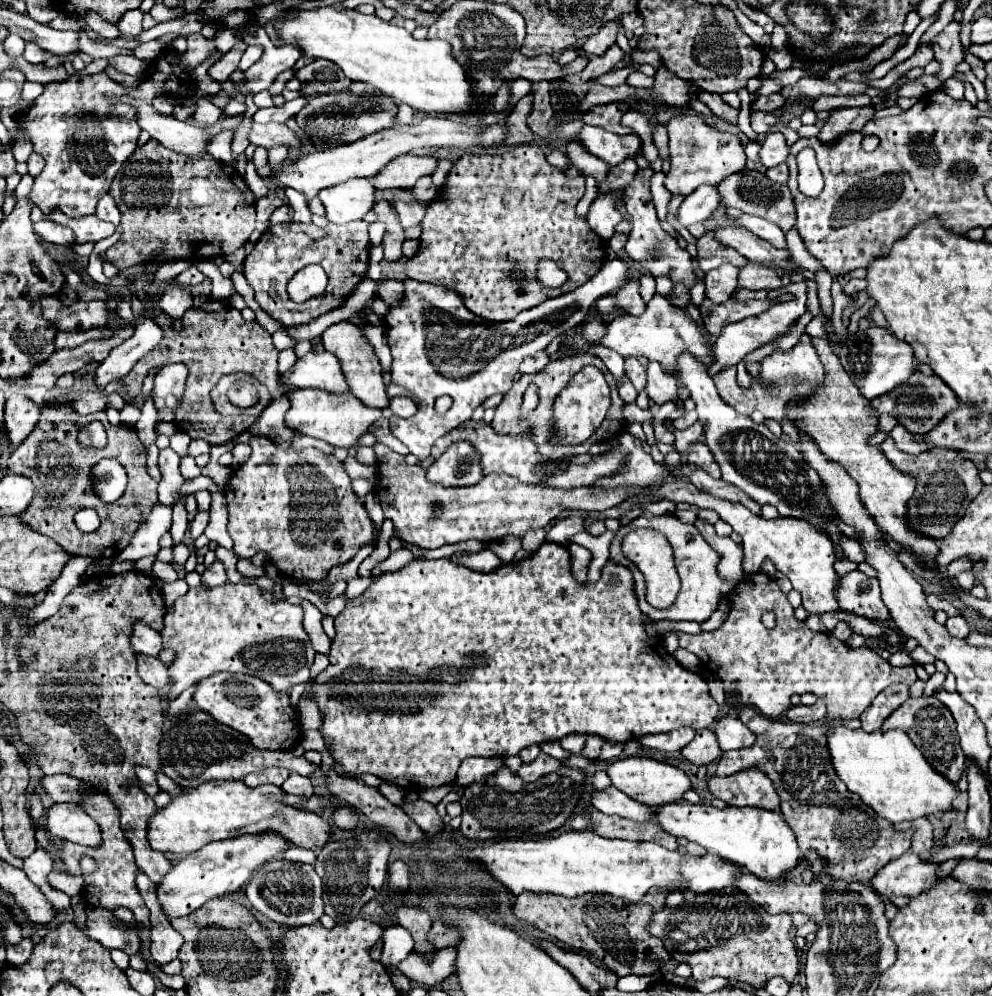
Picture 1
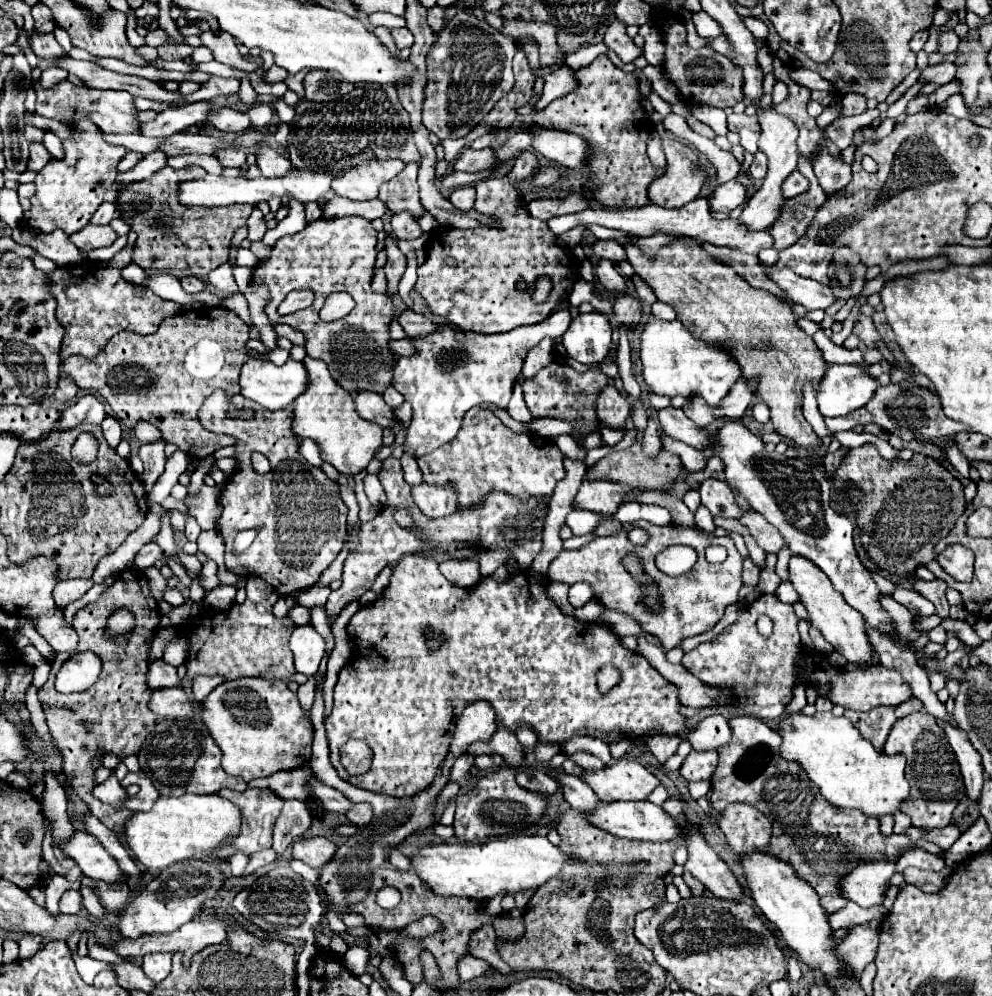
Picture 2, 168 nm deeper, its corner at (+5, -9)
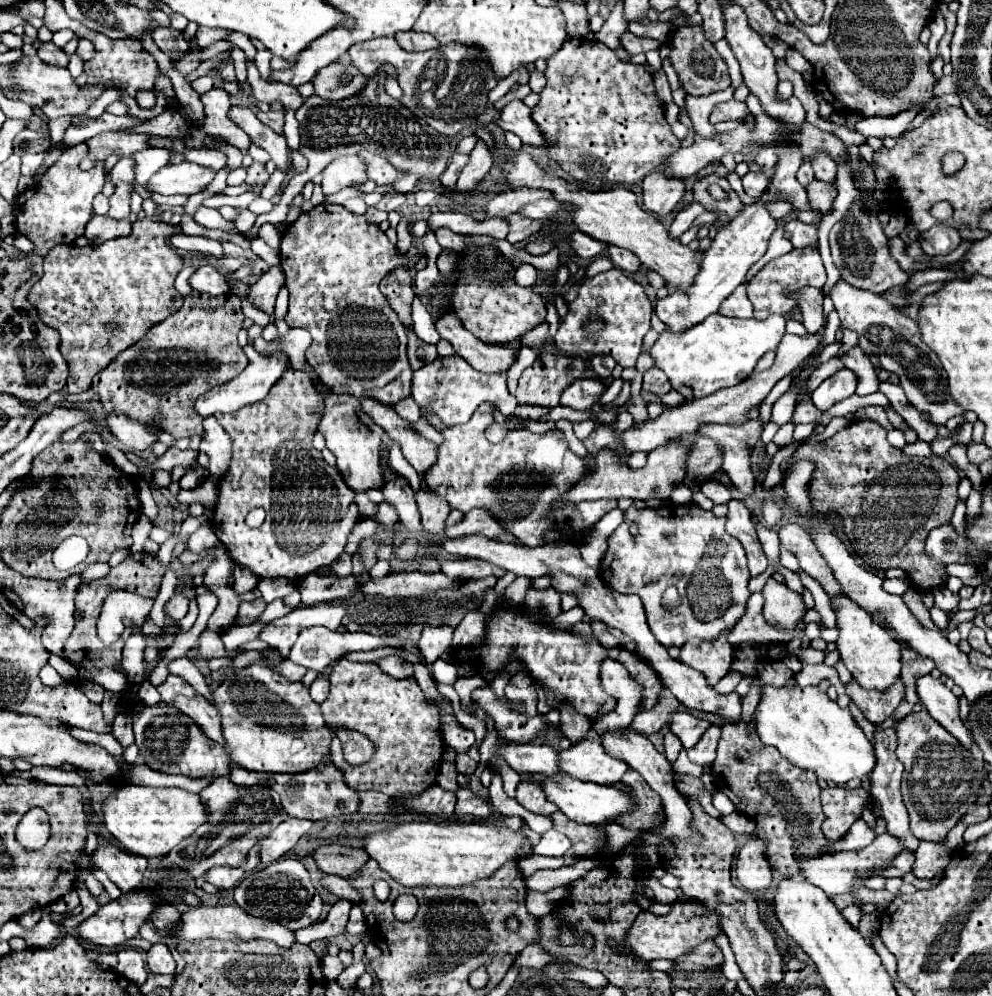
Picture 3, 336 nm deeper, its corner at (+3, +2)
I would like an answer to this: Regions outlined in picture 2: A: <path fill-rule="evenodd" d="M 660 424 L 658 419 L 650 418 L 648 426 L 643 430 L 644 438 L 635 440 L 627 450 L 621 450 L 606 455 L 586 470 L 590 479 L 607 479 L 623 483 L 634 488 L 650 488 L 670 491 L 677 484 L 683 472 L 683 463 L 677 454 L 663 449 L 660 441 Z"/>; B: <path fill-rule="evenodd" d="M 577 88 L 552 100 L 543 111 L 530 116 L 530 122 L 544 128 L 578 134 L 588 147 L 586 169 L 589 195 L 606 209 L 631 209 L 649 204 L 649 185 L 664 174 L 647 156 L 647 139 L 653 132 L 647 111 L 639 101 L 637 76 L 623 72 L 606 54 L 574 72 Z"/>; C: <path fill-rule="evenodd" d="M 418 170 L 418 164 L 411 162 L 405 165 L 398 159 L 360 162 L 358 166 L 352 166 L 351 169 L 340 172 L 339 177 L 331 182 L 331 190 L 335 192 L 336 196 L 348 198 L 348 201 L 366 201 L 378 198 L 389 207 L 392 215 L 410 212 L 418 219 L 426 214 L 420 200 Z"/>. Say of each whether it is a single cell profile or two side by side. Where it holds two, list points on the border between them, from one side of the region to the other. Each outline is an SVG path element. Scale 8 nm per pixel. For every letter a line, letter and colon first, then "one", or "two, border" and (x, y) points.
A: two, border (642, 440), (642, 450), (650, 457), (653, 457), (662, 449)
B: one
C: two, border (406, 165), (395, 177), (385, 181), (378, 188), (378, 197)

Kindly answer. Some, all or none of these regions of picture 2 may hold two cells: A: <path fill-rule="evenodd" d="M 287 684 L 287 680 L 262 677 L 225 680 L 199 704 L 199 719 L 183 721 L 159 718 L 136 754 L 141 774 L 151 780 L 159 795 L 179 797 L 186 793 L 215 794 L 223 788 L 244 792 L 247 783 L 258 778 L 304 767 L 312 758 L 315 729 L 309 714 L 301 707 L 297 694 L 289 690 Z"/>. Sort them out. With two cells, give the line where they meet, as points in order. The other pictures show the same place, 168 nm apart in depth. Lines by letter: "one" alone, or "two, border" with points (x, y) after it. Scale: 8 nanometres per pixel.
A: two, border (199, 718), (221, 752), (221, 767), (227, 773), (239, 777), (246, 783)

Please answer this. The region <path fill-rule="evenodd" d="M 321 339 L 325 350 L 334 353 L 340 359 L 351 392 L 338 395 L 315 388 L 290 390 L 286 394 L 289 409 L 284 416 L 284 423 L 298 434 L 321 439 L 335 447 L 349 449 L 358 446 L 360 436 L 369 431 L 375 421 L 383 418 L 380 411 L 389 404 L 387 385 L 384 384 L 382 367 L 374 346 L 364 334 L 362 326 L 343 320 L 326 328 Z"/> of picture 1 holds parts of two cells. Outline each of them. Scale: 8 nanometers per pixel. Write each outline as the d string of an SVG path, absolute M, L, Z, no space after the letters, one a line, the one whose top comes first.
M343 320L326 328L322 332L321 339L323 339L325 350L334 353L340 359L344 376L354 397L360 399L366 406L378 409L387 408L389 396L386 394L387 385L384 384L382 367L380 367L374 346L364 334L362 326Z
M296 388L287 392L286 396L289 400L289 409L284 416L286 427L335 447L349 449L358 446L360 436L369 431L375 421L383 418L381 409L364 405L351 392L338 395L322 389Z

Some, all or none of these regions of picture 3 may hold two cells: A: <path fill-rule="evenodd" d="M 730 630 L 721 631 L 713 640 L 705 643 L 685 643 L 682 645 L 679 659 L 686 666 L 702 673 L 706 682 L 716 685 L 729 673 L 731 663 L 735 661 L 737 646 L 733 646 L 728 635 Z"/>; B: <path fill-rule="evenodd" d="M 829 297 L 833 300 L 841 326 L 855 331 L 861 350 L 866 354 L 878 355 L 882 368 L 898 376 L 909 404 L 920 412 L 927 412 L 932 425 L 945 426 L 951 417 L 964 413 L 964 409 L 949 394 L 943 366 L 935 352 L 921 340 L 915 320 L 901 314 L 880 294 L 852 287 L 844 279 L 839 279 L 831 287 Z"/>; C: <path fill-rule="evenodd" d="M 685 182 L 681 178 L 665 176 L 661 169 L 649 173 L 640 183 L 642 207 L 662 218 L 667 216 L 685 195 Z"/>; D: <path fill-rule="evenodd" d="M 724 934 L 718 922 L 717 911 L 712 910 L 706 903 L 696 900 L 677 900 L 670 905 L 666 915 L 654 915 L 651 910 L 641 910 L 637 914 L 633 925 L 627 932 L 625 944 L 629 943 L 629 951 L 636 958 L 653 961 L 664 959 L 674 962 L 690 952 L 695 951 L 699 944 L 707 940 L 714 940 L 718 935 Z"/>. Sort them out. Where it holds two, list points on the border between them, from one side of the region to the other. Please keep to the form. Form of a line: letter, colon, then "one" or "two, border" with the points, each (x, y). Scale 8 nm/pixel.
A: one
B: one
C: one
D: one

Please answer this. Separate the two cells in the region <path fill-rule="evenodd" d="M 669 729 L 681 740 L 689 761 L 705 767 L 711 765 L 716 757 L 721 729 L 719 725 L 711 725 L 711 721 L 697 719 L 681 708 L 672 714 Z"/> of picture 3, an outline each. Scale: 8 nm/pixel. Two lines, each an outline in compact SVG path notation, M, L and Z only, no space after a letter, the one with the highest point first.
M681 708L672 715L668 727L681 740L682 748L685 748L685 750L697 744L705 731L712 727L711 721L697 719L697 717Z
M713 724L712 727L709 727L698 743L686 750L689 761L700 765L700 767L711 765L716 757L720 734L721 729L719 725Z

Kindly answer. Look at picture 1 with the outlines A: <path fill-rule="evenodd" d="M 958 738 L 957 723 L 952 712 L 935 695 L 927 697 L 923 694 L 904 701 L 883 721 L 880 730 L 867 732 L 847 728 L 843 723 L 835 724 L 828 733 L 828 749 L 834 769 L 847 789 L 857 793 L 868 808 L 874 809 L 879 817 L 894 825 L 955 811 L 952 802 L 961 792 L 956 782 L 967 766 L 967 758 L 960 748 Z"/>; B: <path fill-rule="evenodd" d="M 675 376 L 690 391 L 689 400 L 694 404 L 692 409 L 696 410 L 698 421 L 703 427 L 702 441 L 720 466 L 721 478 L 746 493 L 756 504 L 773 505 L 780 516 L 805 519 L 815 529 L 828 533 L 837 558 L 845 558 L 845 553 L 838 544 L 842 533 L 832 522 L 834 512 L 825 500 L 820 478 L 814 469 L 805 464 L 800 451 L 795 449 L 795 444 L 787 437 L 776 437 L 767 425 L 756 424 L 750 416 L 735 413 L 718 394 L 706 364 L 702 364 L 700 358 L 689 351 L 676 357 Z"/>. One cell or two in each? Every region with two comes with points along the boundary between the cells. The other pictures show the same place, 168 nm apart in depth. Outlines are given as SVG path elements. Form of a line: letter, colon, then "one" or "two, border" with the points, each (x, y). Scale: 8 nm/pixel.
A: two, border (880, 730), (891, 728), (902, 730), (921, 754), (937, 770), (949, 780), (955, 782)
B: one

